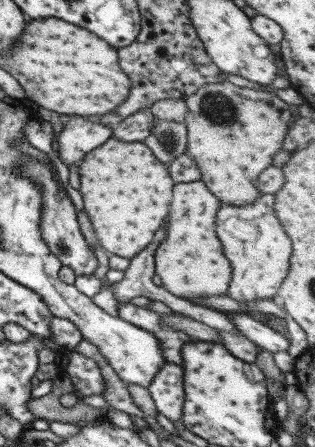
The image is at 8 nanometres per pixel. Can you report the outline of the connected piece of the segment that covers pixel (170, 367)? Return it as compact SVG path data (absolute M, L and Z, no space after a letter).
M167 361L148 386L156 409L169 420L181 418L184 405L184 372L181 365Z

